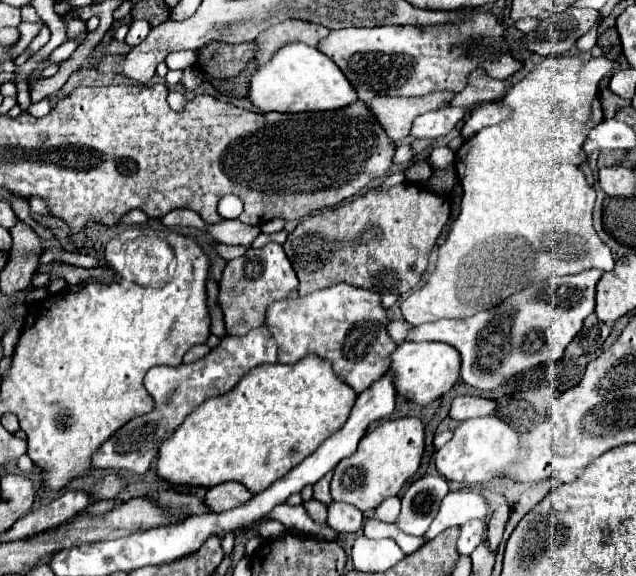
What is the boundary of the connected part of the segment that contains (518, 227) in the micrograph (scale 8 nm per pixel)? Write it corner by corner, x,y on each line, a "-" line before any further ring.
577,53
545,57
535,71
515,83
503,97
503,103
513,111
511,119
481,129
461,145
455,157
455,169
463,187
461,213
453,221
447,241
439,247
435,273
423,289
417,289
401,303
405,321
423,325
439,319
463,319
503,303
529,283
545,281
545,275
549,279
553,275
573,275
593,267
603,271
613,269
615,259
611,249
599,239
591,221
595,189
587,185
579,165
587,159
583,143
589,131
603,121
599,83
617,69
619,63
607,57
591,57
587,61

